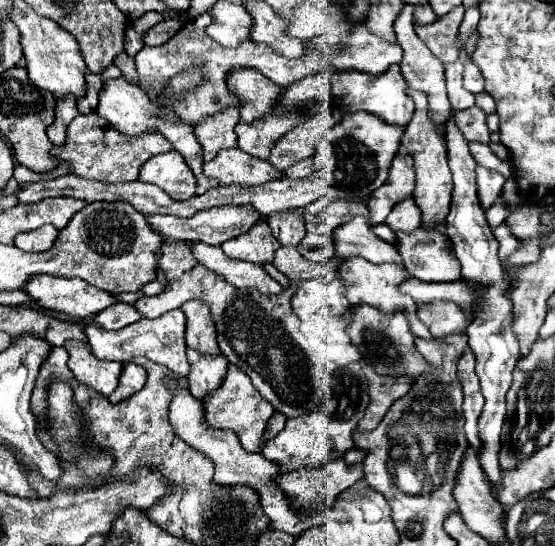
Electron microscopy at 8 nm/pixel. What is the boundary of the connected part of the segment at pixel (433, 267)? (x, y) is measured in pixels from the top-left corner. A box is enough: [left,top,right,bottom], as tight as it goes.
[397,229,461,281]

